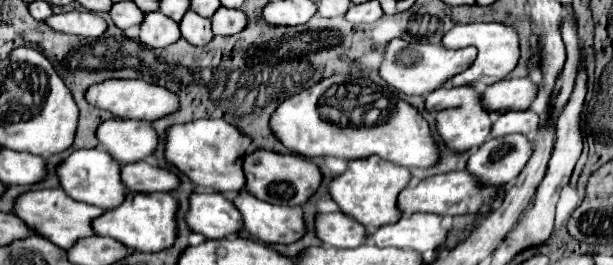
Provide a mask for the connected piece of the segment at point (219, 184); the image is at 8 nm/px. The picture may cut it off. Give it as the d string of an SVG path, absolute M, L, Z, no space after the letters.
M194 120L188 124L174 124L166 130L164 158L176 166L198 188L212 188L216 192L240 192L244 188L244 172L240 170L240 156L254 146L250 138L242 136L224 120Z

